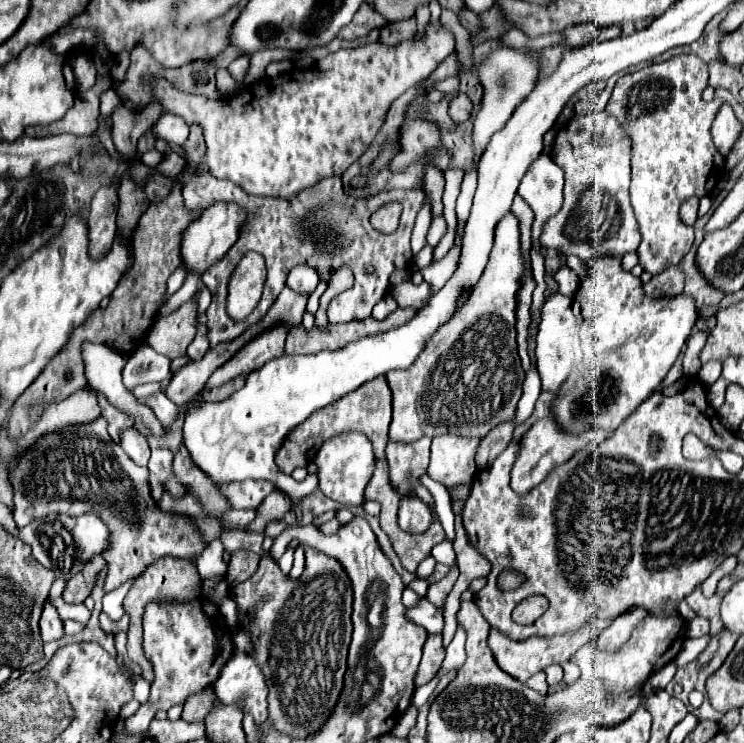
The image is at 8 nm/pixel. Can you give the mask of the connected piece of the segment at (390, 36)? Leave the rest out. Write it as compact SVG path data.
M415 15L405 19L405 21L393 21L393 23L387 23L383 29L381 29L381 41L387 43L387 45L395 45L407 37L413 37L413 33L417 31L417 23L415 23Z

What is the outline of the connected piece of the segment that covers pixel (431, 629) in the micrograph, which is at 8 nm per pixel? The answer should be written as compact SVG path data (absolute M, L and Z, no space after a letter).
M427 599L421 601L417 607L407 609L409 611L409 619L421 627L427 629L427 633L431 635L441 635L443 627L445 627L445 617L443 617L443 609L437 609L437 605L429 603Z

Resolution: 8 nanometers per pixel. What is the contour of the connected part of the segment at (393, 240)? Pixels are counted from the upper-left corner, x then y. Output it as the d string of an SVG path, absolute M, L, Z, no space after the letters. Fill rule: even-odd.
M205 169L187 177L185 185L205 185L205 209L217 201L233 201L239 207L243 207L243 211L247 215L247 221L241 227L239 241L229 249L229 253L221 261L211 265L201 277L205 287L213 295L213 301L207 309L207 339L211 345L233 341L233 339L241 337L251 325L263 321L265 313L271 309L277 295L281 293L289 271L295 267L295 259L299 259L299 263L315 267L320 280L326 283L329 283L329 273L339 269L341 265L349 265L353 269L355 285L351 289L343 291L341 295L337 295L327 307L327 317L331 323L347 323L353 319L371 317L373 305L377 301L381 301L387 293L389 275L397 269L405 269L413 259L409 239L411 239L415 217L427 199L423 189L393 189L393 191L381 191L367 199L353 199L353 197L345 195L341 177L323 179L315 187L309 187L303 193L299 193L297 197L293 197L291 201L271 199L271 197L253 197L253 195L247 195L241 187L233 185L231 181L215 179ZM391 201L399 201L403 205L403 215L401 215L399 227L387 235L387 233L373 229L371 215L379 207L383 207ZM325 205L329 205L329 217L317 219L317 213ZM247 251L257 251L265 257L267 283L263 289L261 305L245 321L235 323L225 313L227 281L229 281L231 271L239 263L241 255ZM367 267L373 267L373 271L369 273Z

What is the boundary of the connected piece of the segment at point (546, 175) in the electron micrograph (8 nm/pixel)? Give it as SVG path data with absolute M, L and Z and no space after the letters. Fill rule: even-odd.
M545 153L529 165L521 185L519 185L519 195L531 205L535 213L535 221L531 227L531 239L539 241L539 233L543 223L559 211L563 203L563 171L553 163L553 159Z

